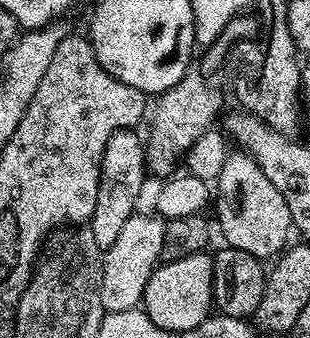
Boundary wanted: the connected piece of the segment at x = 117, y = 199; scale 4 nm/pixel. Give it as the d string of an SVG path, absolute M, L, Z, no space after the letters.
M136 130L118 131L116 136L109 142L109 151L115 153L121 150L121 167L102 166L99 193L96 197L95 213L89 222L89 226L95 236L95 241L103 251L110 250L119 235L123 226L133 217L136 203L140 201L139 191L145 187L144 175L147 175L147 160L145 157L146 144L135 133Z

